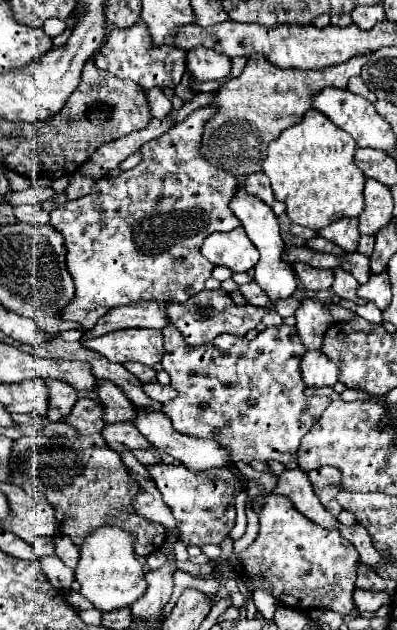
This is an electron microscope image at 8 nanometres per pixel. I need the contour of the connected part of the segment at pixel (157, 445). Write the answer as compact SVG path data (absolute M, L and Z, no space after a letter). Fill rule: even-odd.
M136 408L136 422L132 422L132 424L140 430L140 434L150 442L150 446L154 450L170 454L174 460L182 462L192 472L202 472L202 470L208 470L208 468L228 468L230 452L226 448L220 448L214 440L192 438L192 436L184 436L184 434L176 432L172 428L170 418L164 416L162 412L156 412L156 410L150 410L150 408Z

